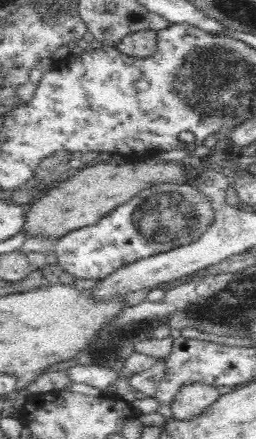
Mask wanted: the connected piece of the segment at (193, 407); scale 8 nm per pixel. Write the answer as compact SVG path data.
M203 382L184 383L174 395L169 404L173 417L177 419L191 419L205 411L212 403L219 399L219 391L215 386Z

